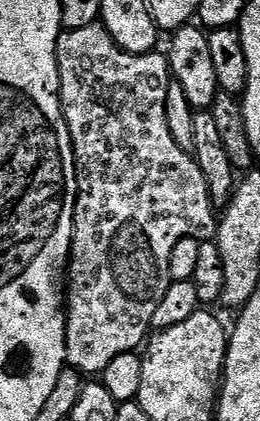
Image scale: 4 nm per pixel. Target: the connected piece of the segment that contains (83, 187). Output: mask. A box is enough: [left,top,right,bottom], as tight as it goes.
[56,22,216,374]

